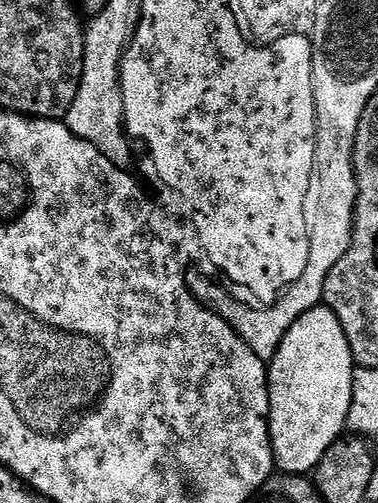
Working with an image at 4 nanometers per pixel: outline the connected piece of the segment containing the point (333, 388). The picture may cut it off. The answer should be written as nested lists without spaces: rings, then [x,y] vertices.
[[[324,305],[312,308],[280,341],[280,349],[268,363],[270,380],[270,448],[274,450],[274,461],[279,472],[287,475],[306,475],[313,472],[318,462],[328,453],[337,439],[343,438],[347,430],[346,418],[352,405],[352,381],[356,364],[348,337],[336,317]]]

